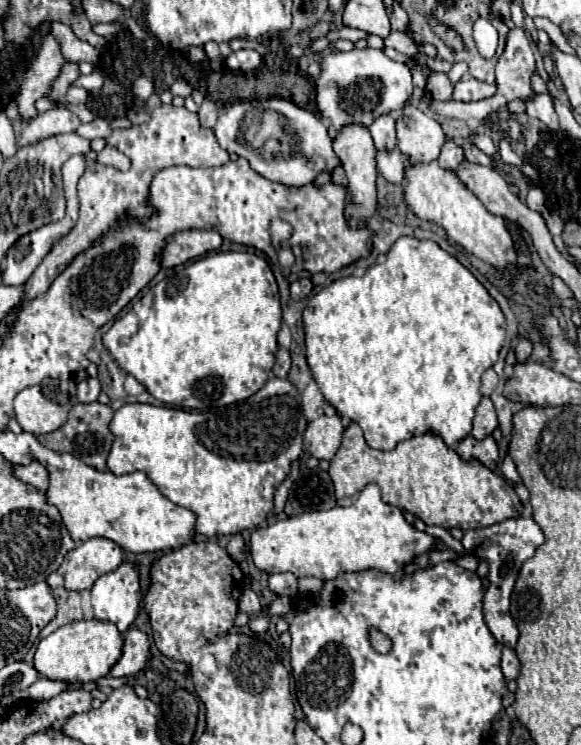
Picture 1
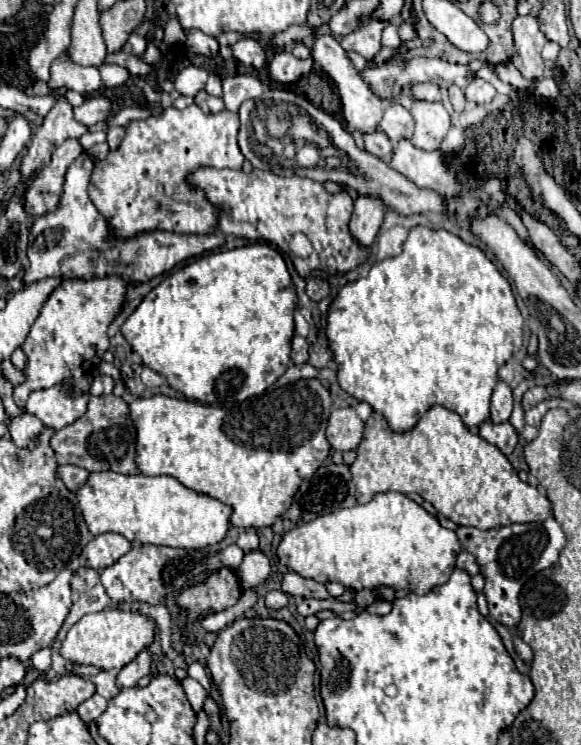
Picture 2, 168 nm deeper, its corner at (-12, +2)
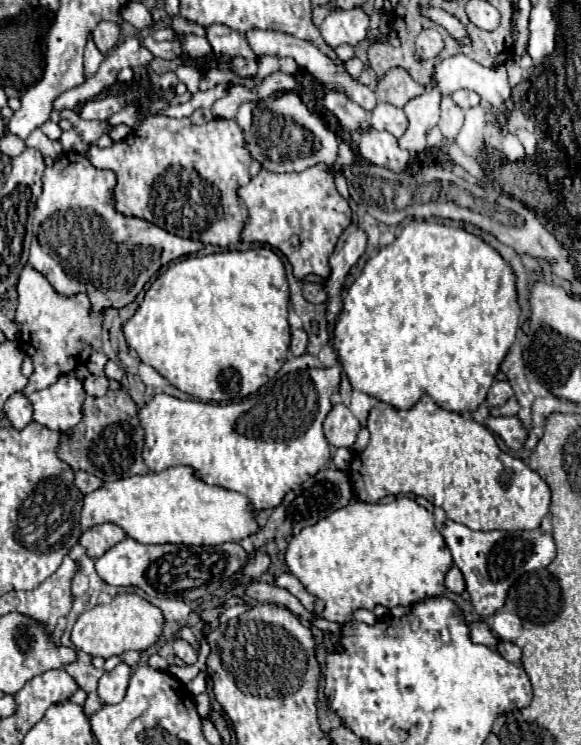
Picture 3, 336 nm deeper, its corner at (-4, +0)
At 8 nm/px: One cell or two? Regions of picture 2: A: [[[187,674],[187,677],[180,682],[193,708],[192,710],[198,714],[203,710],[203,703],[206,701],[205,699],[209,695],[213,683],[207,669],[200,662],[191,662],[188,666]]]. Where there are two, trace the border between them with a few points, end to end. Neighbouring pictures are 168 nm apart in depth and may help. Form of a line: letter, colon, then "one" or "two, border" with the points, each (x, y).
A: two, border (187, 676), (193, 677), (208, 693)

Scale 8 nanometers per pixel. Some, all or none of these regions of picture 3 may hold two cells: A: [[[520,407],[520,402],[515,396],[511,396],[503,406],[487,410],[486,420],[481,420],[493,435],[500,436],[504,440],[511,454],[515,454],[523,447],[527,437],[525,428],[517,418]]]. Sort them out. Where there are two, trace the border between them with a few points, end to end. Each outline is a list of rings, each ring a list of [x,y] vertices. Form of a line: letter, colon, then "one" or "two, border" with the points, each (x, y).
A: two, border (487, 414), (494, 416), (516, 416)

